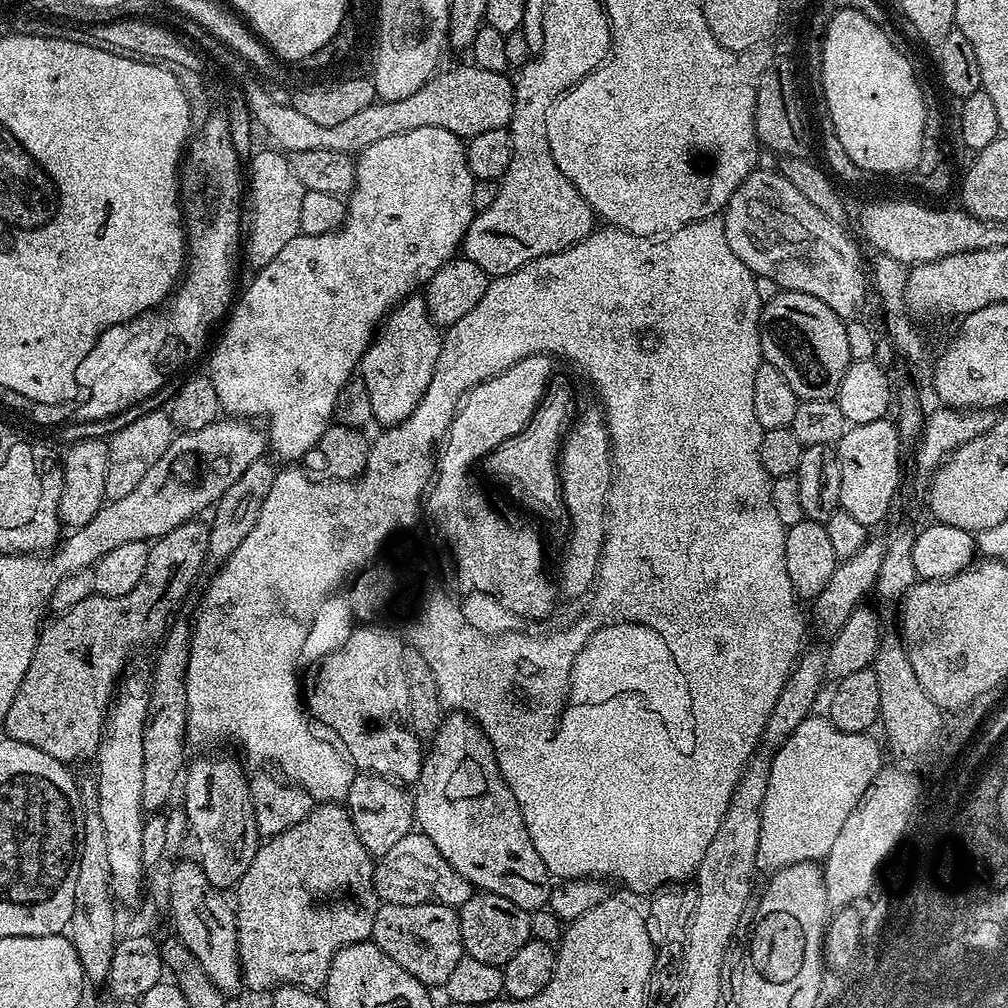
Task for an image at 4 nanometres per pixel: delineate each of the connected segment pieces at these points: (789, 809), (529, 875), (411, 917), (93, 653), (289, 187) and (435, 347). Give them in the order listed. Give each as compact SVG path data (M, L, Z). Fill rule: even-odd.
M813 714L807 720L803 720L796 729L788 736L788 740L775 749L774 755L771 757L770 767L768 770L768 785L766 786L766 798L764 799L764 807L760 810L760 841L758 842L758 852L756 858L761 869L772 868L771 870L779 870L797 864L798 862L823 861L827 856L830 846L834 846L834 838L838 838L838 830L842 830L842 822L846 822L846 818L850 818L850 810L854 810L854 806L862 798L862 794L866 794L866 790L870 786L870 782L874 782L874 778L880 773L882 761L880 761L880 748L871 740L871 735L862 732L843 732L838 730L832 724L832 721L823 715Z
M454 712L441 721L430 744L432 749L424 752L420 777L414 785L415 827L434 844L438 854L442 854L442 858L458 874L462 874L462 878L471 882L473 889L510 898L514 906L522 906L522 910L530 914L543 909L546 894L553 888L554 880L542 858L538 858L538 850L534 850L526 822L522 822L522 810L518 810L518 802L498 770L490 738L486 738L486 734L470 717L462 712Z
M381 903L374 918L371 939L383 952L390 954L402 970L414 974L414 978L429 986L443 986L454 966L465 957L460 914L449 904L398 906Z
M197 518L188 520L182 526L174 526L170 534L159 537L149 547L146 571L130 594L122 594L122 598L95 594L87 596L82 602L70 606L70 610L52 618L56 620L49 619L41 627L30 670L26 670L26 678L22 678L18 694L14 694L10 710L6 710L2 732L7 739L26 742L69 766L75 765L75 760L91 761L95 757L96 749L100 746L100 735L104 732L104 718L114 699L118 677L125 671L124 663L128 655L143 644L155 645L163 637L173 615L172 608L179 606L180 599L191 590L196 575L206 565L210 534L209 525L202 521Z
M283 151L260 152L251 157L252 181L247 181L246 188L252 191L252 221L246 224L246 239L242 244L242 252L259 270L266 266L280 253L290 238L301 235L298 217L302 210L304 187L294 174L289 157Z
M413 294L401 300L384 317L360 359L359 379L370 394L372 419L380 426L400 424L410 416L414 406L426 394L440 353L441 329L428 317L428 302L423 295Z

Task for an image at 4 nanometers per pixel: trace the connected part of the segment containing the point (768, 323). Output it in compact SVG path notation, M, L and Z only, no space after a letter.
M781 290L774 302L763 305L760 310L760 351L769 364L778 366L782 378L790 382L794 394L801 400L831 400L840 391L842 374L848 372L850 346L846 342L846 323L826 302L818 302L810 294Z

